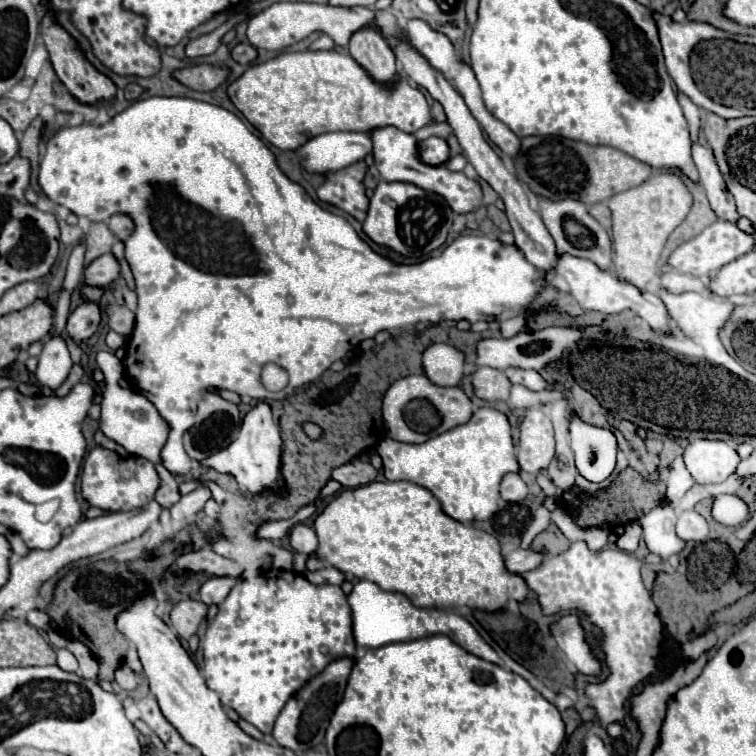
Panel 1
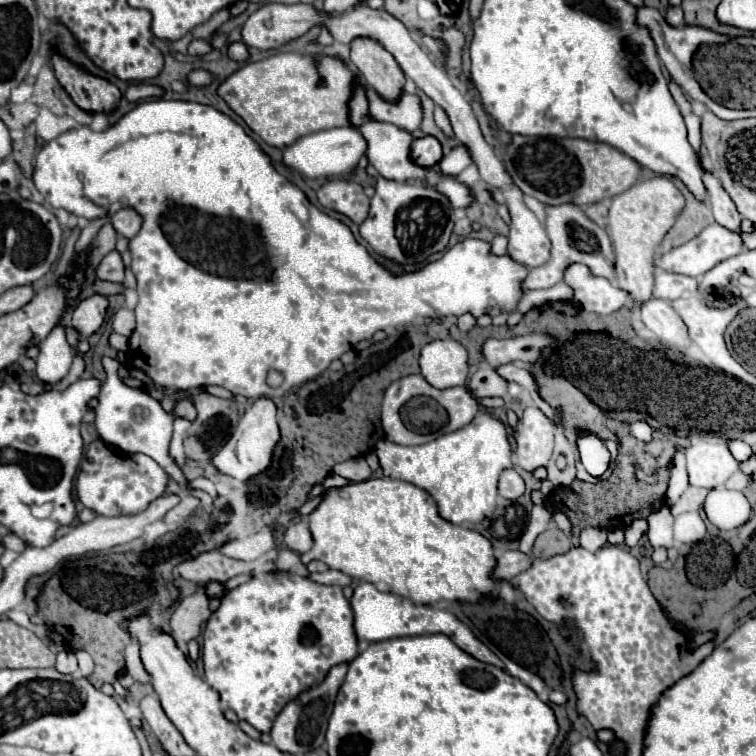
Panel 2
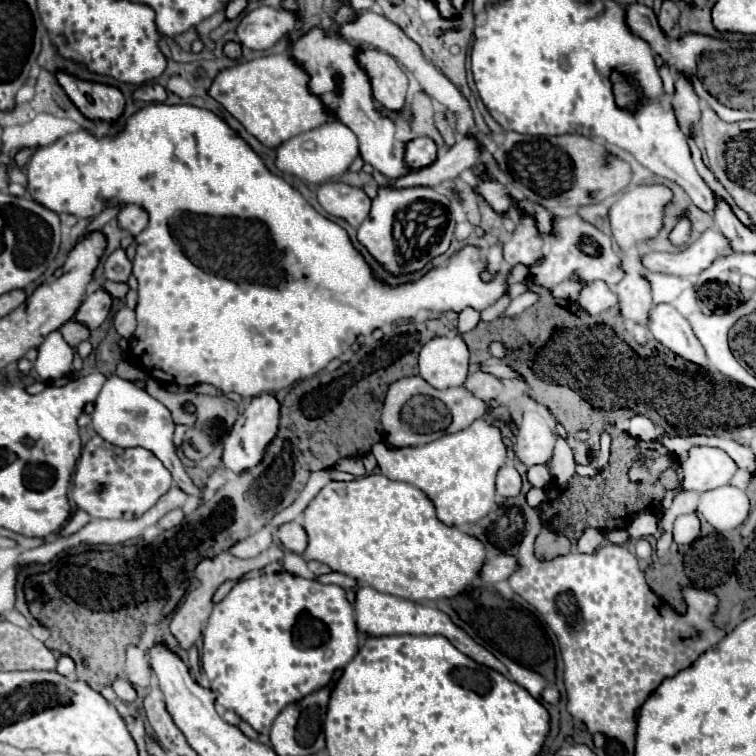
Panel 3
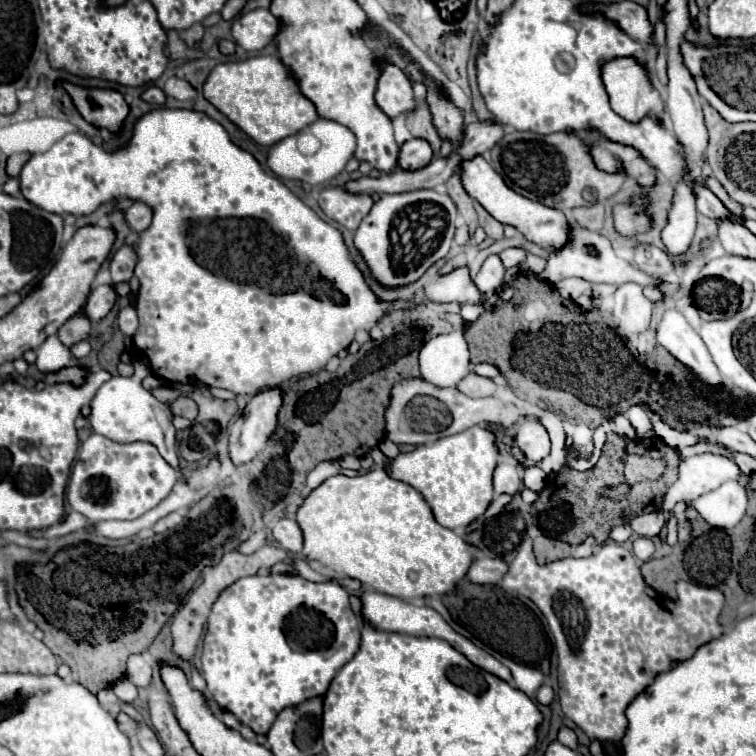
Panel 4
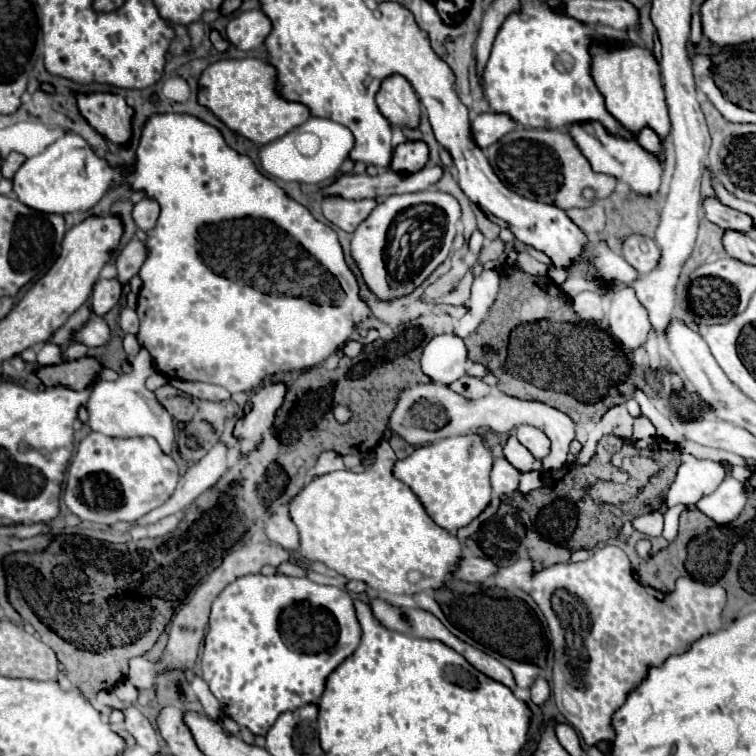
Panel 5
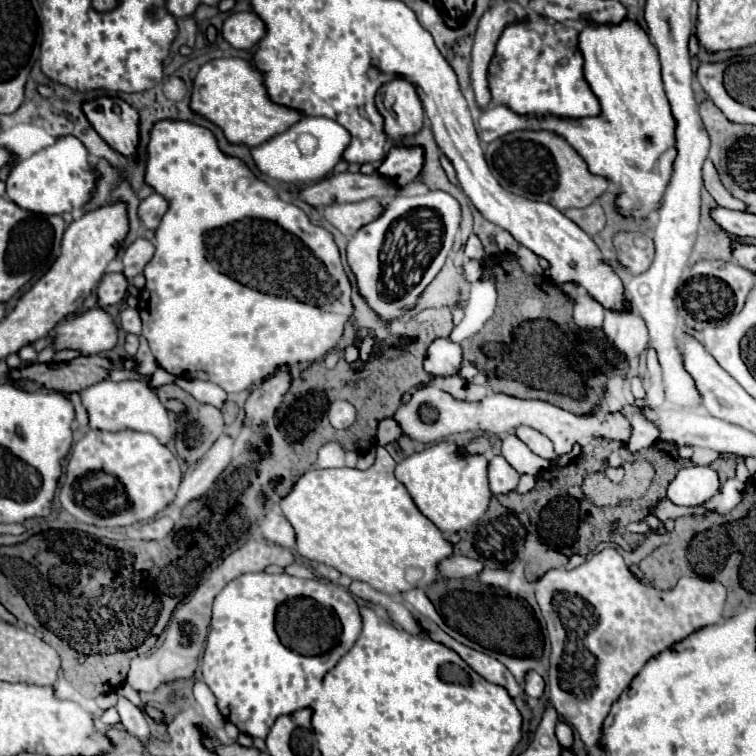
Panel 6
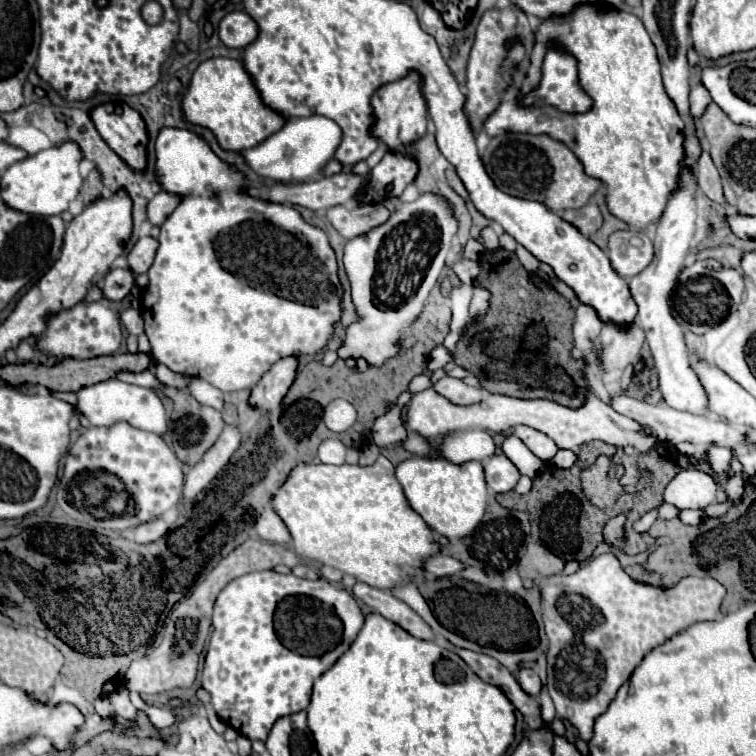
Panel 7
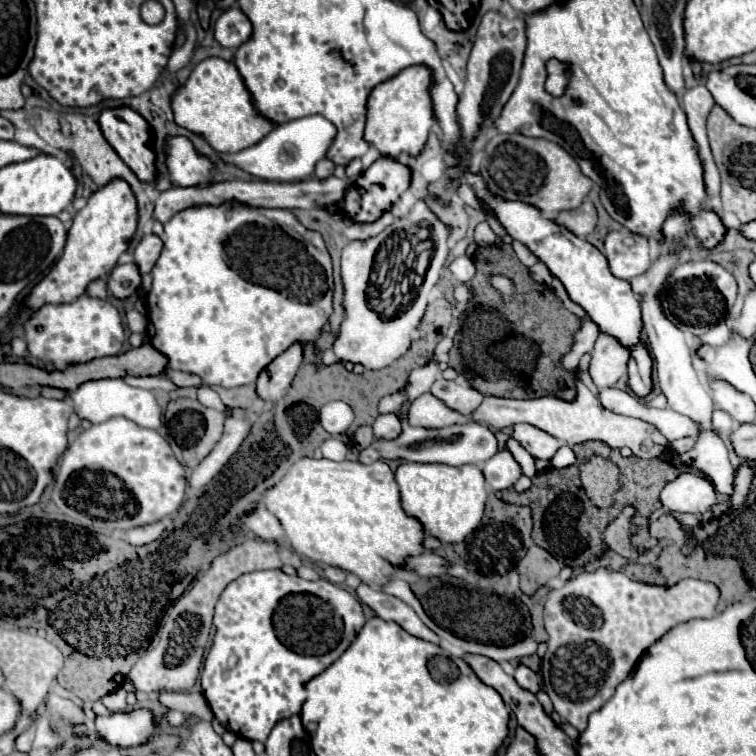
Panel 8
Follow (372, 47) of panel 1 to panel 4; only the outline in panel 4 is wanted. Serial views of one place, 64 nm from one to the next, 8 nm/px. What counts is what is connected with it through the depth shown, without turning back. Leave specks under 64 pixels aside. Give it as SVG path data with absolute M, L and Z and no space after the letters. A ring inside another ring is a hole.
M382 62L382 72L378 78L374 100L384 110L386 116L396 118L398 114L414 108L414 94L408 76L396 66Z

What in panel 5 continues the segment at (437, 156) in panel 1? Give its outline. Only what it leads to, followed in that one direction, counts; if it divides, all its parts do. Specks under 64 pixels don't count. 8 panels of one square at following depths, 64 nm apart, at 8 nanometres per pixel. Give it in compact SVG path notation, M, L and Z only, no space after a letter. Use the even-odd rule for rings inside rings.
M420 140L404 142L394 148L392 170L396 172L418 172L428 164L428 146Z

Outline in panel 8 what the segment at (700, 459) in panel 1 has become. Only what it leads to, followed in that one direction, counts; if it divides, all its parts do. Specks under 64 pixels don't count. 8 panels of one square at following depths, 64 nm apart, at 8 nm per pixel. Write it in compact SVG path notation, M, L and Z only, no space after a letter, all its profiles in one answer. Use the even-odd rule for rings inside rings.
M686 472L664 486L660 500L670 512L696 512L710 518L710 508L716 504L716 492L708 478Z

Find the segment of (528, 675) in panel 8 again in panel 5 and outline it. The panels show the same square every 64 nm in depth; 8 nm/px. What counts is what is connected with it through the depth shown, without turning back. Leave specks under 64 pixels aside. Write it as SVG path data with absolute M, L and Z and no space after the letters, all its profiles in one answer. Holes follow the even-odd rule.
M538 678L530 692L532 692L532 702L534 704L544 704L548 700L548 696L550 696L550 686L548 686L548 682L544 678Z

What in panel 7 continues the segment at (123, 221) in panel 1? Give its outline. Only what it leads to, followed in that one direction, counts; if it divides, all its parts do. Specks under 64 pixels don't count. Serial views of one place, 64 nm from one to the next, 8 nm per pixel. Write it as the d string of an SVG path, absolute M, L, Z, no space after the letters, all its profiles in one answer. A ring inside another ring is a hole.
M158 192L150 202L148 202L148 222L154 226L160 226L170 214L172 210L178 206L180 198L168 192Z

